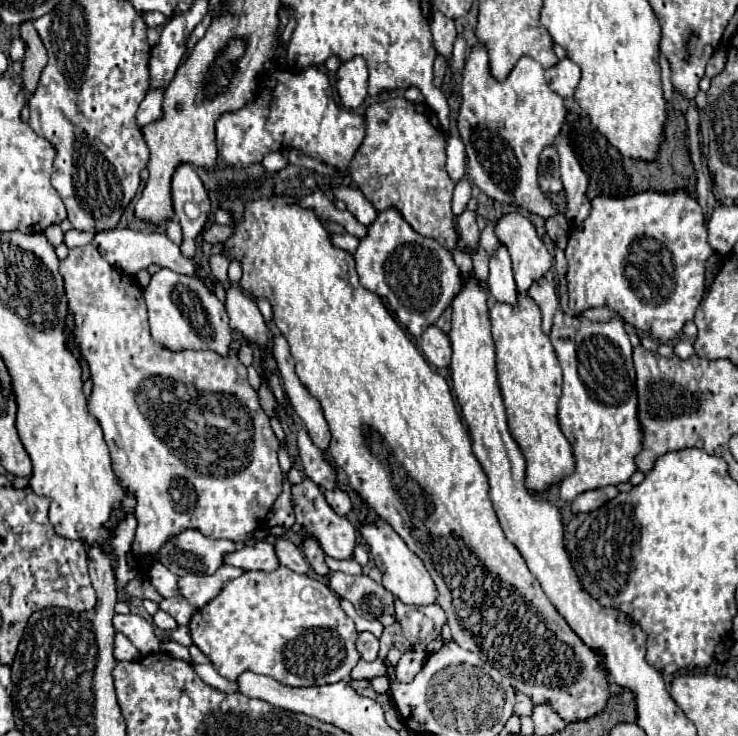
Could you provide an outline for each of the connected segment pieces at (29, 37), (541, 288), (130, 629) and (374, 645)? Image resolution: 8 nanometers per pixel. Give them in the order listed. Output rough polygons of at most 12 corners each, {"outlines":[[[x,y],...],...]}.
{"outlines":[[[33,21],[19,25],[25,41],[23,85],[35,91],[47,51]],[[539,279],[527,295],[543,313],[543,333],[549,335],[559,307],[555,285]],[[115,615],[113,625],[143,655],[159,651],[161,641],[143,617]],[[369,631],[357,637],[357,651],[365,661],[375,661],[379,639]]]}

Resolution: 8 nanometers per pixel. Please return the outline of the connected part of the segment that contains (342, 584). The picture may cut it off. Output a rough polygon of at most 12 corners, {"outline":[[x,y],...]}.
{"outline":[[333,573],[329,587],[385,627],[395,597],[367,575]]}

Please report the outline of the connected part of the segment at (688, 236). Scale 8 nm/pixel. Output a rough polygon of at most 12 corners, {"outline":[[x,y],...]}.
{"outline":[[687,191],[595,197],[567,295],[669,343],[705,289]]}

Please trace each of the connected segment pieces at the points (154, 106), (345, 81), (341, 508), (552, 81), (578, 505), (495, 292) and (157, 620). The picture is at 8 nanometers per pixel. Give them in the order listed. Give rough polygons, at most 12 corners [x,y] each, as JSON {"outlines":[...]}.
{"outlines":[[[149,91],[137,111],[137,125],[161,119],[163,91]],[[345,61],[337,91],[345,107],[357,109],[367,97],[367,63]],[[341,489],[325,491],[327,503],[337,515],[351,511],[351,499]],[[569,57],[545,71],[547,85],[573,97],[581,69]],[[617,487],[577,495],[573,513],[589,513],[617,497]],[[503,245],[489,263],[489,293],[517,305],[511,259]],[[161,611],[153,615],[153,623],[159,629],[175,629],[175,619]]]}

